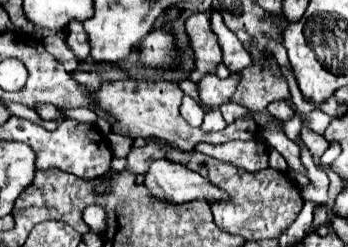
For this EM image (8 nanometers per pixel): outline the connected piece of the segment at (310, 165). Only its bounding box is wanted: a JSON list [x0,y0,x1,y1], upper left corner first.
[300,146,328,204]

